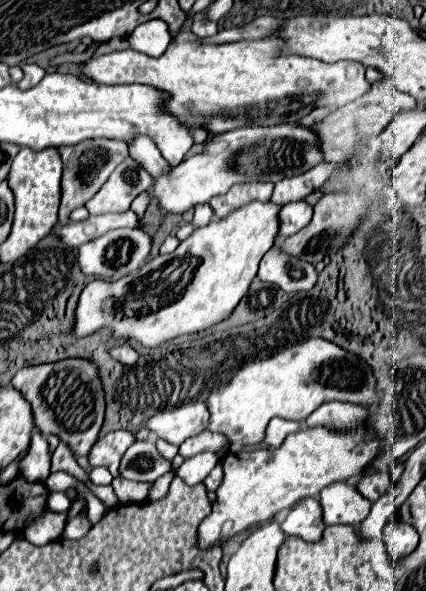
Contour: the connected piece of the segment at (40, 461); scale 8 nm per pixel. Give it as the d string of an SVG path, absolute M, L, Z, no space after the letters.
M33 430L31 448L29 448L29 454L21 460L19 472L23 472L25 478L31 478L31 482L45 482L51 474L49 442L39 430Z

